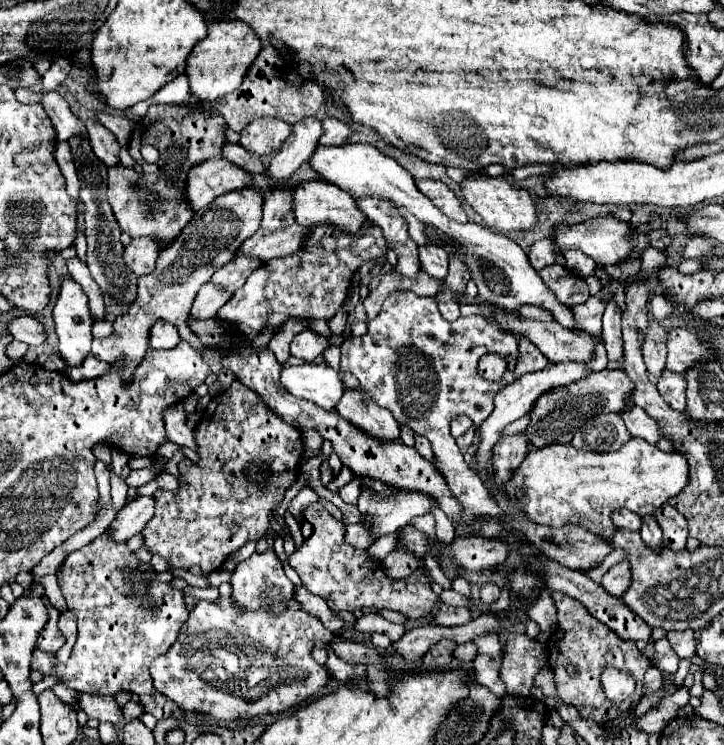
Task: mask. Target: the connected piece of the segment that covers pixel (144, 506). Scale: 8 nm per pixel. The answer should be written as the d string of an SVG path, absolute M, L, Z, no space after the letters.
M139 496L129 502L109 524L109 534L117 538L117 542L127 542L131 536L139 534L149 518L153 516L153 498Z

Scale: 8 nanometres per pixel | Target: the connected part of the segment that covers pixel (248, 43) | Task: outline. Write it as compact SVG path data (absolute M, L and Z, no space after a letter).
M215 20L209 24L209 34L201 40L187 58L187 76L191 92L199 100L217 100L219 96L233 92L245 78L249 66L261 52L261 40L255 30L241 20Z

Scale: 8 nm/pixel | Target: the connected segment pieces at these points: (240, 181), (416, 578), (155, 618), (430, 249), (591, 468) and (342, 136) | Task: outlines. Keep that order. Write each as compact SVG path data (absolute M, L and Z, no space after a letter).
M211 158L189 168L183 188L185 202L191 210L199 210L217 196L247 186L251 176L225 158Z
M313 504L305 508L305 520L311 522L313 534L303 542L301 548L289 558L289 566L299 574L303 586L321 596L331 610L359 610L365 606L387 608L401 612L407 618L421 618L427 616L435 604L439 604L439 596L431 590L429 580L423 572L415 572L405 580L389 580L379 562L369 560L365 550L351 548L343 542L345 524L335 520L323 504Z
M107 534L97 536L91 544L71 552L65 558L57 578L59 578L61 594L67 600L67 608L77 618L79 636L69 656L69 662L55 666L57 668L55 676L59 676L61 682L71 690L79 690L95 696L115 696L121 690L137 694L141 704L145 706L145 712L153 714L157 720L163 720L169 716L183 718L179 706L173 700L161 696L161 692L155 690L153 680L149 678L149 666L153 658L159 658L161 654L165 654L165 650L169 650L169 646L173 646L181 626L187 620L183 592L173 590L169 584L161 584L161 582L153 582L153 584L133 582L129 576L129 564L139 564L137 568L143 568L143 564L133 556L133 552L125 544L115 544Z
M419 246L419 262L429 276L437 280L447 276L447 252L441 246Z
M631 438L617 452L587 452L571 444L551 444L531 450L513 478L505 484L509 498L521 500L521 508L533 522L547 526L577 524L601 536L613 536L611 514L627 508L639 516L653 514L689 482L689 466L681 452L663 452L643 438Z
M327 116L323 120L323 136L319 138L319 144L325 144L325 146L341 146L341 144L347 144L347 138L351 136L351 128L333 118L333 116Z

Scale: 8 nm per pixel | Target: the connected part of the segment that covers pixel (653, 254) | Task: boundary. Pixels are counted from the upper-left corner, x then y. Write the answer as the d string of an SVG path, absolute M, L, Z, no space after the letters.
M649 246L643 254L641 254L641 270L639 270L639 276L641 278L637 278L637 280L647 280L657 268L661 268L663 264L665 264L665 260L667 260L667 248L665 250L657 250L657 248L653 248L653 246Z

